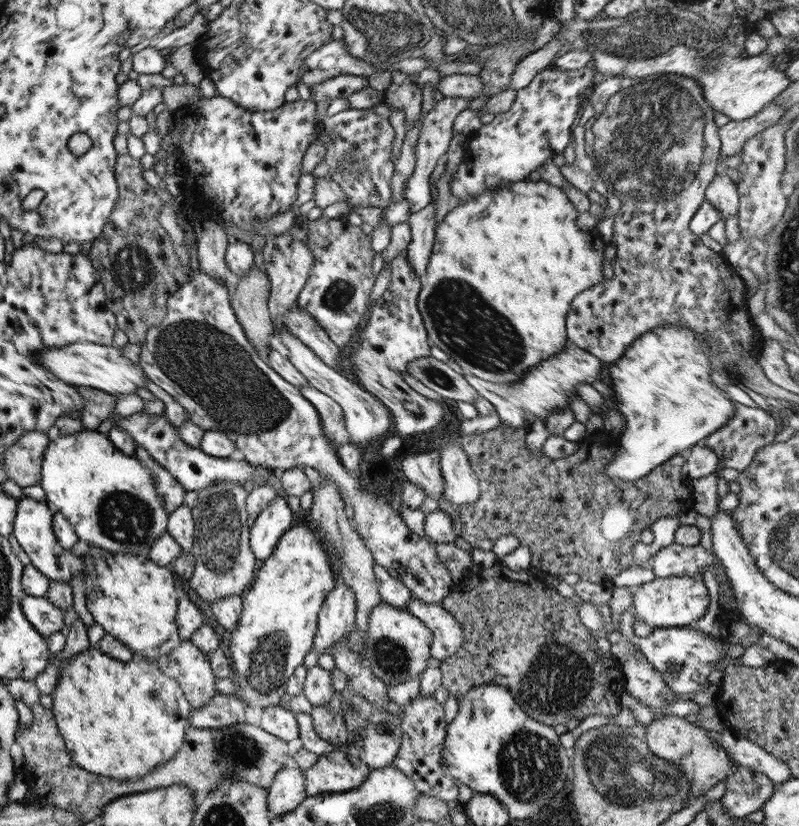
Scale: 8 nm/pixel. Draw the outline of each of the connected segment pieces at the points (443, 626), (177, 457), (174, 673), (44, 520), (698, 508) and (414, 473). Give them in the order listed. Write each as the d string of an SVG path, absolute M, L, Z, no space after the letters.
M410 596L404 608L415 615L415 618L418 618L431 631L430 656L443 660L460 650L464 637L462 628L442 605L425 603Z
M137 412L121 419L115 419L115 426L123 429L135 442L141 446L157 465L161 465L167 470L178 484L183 486L185 491L201 491L215 483L237 483L243 485L251 482L253 488L266 484L269 477L269 470L257 470L260 466L251 466L243 460L236 459L235 456L224 459L211 457L204 454L199 448L189 447L177 435L177 429L166 421L161 415L145 415Z
M190 639L181 640L168 652L167 657L169 676L177 681L193 709L199 708L216 695L210 662Z
M26 497L17 500L12 534L30 558L30 564L43 574L45 578L49 578L49 581L57 581L57 583L69 582L77 574L83 576L84 560L80 556L73 555L70 550L64 550L56 541L51 526L52 514L52 507L46 503Z
M712 473L699 479L689 481L689 490L691 492L692 510L699 515L713 519L715 508L719 498L716 492L717 474Z
M435 450L403 456L401 472L409 483L419 487L425 497L437 500L443 493L443 478L439 468L439 453Z

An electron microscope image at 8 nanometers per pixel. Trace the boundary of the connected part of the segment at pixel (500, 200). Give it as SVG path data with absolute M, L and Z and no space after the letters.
M542 179L535 182L521 180L500 184L492 190L484 190L475 198L459 202L456 207L452 208L434 228L434 241L429 252L426 273L416 298L416 307L421 315L429 342L439 347L450 360L455 361L465 374L469 373L481 380L502 385L520 381L522 376L539 361L547 360L552 354L562 351L568 344L565 314L567 314L567 308L570 307L570 302L576 294L603 280L601 275L601 266L604 261L603 246L599 246L599 250L591 246L593 238L589 232L580 230L575 225L577 215L578 212L573 208L565 193Z

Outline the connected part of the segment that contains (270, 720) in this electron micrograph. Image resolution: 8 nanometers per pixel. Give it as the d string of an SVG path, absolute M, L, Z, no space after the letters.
M278 704L262 709L259 728L286 743L298 737L294 713L281 708Z

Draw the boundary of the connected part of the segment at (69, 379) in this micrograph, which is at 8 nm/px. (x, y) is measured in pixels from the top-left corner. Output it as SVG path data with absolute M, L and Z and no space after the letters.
M77 341L61 348L46 348L40 354L32 354L40 365L63 382L75 387L91 387L112 395L133 394L137 388L149 383L141 366L125 358L117 346L103 346L92 342Z

